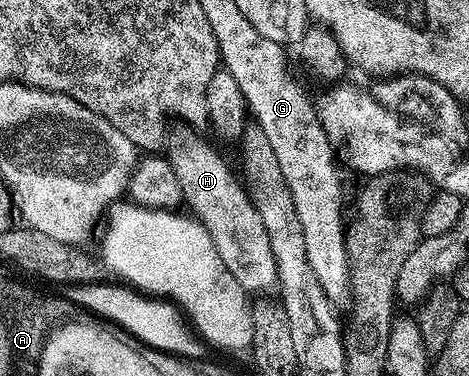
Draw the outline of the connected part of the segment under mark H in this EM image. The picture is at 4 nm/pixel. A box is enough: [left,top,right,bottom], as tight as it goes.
[168,126,275,292]

